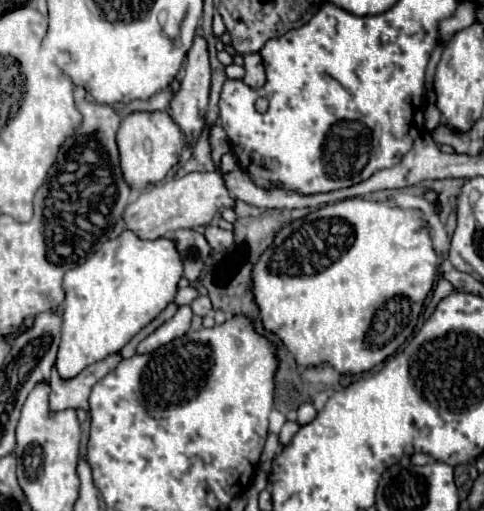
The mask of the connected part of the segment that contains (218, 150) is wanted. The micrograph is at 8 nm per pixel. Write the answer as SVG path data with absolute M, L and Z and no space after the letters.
M213 124L209 128L209 144L211 144L211 156L213 156L213 164L215 168L219 168L219 160L223 154L231 152L231 140L225 134L225 130L221 128L221 124Z

